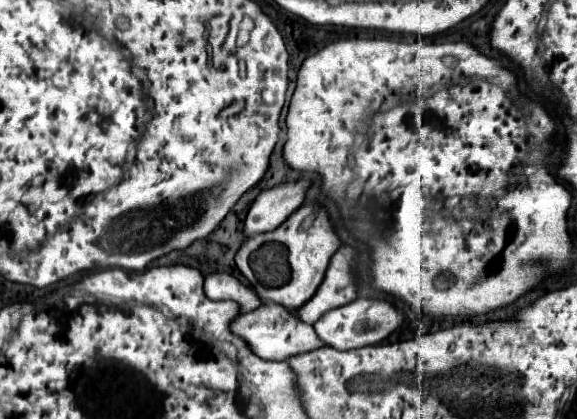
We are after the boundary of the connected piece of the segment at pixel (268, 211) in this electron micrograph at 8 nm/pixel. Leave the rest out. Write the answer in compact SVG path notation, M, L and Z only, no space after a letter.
M296 181L296 183L282 183L274 189L262 191L244 219L244 229L242 229L244 239L280 227L284 219L290 217L302 205L306 189L308 181Z

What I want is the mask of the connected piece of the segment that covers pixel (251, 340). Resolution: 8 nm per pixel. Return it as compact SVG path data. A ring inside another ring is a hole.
M262 305L258 307L256 311L250 311L250 313L244 313L244 315L238 315L232 323L230 323L230 331L244 339L246 345L252 349L254 355L258 355L260 359L272 359L272 361L284 361L292 355L298 355L298 353L306 353L306 351L312 351L316 347L322 347L322 343L318 341L312 325L306 325L306 323L300 323L296 313L290 313L278 305Z

